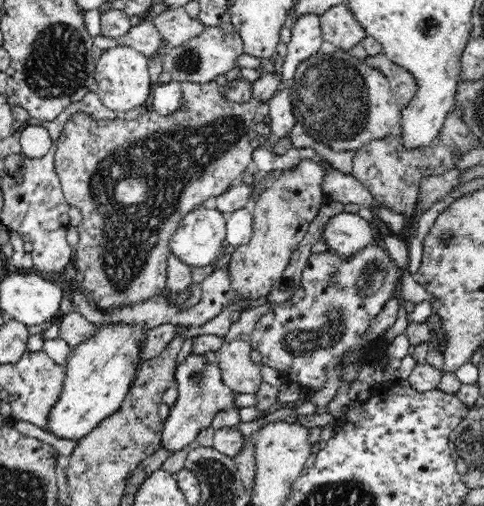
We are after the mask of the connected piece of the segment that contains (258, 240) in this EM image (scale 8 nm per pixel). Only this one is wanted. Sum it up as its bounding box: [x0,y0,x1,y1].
[229,156,330,300]

